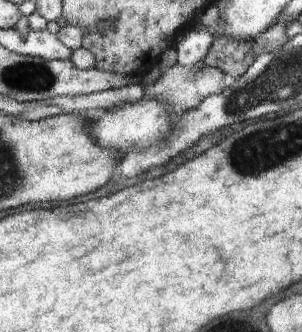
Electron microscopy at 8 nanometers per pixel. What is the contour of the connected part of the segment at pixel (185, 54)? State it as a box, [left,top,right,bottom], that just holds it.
[173,28,214,69]

